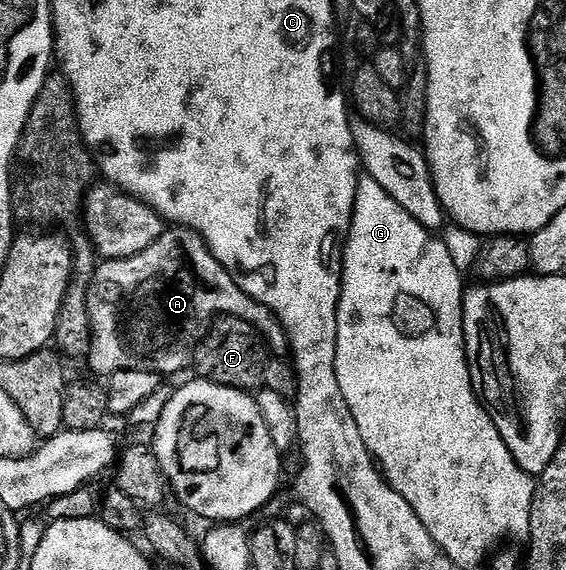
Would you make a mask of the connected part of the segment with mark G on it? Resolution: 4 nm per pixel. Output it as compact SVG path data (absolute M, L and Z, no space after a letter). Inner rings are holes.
M387 200L386 205L362 205L355 204L354 220L350 222L350 228L344 237L344 248L340 253L340 284L342 286L342 298L338 301L338 338L336 339L336 379L344 387L348 387L348 400L350 408L354 410L354 418L356 419L356 427L360 431L360 435L364 439L364 443L368 447L371 457L380 466L381 472L384 474L390 486L399 493L402 498L409 503L412 511L416 511L416 515L420 519L420 523L424 523L424 527L432 535L432 539L438 544L438 548L443 551L450 551L453 545L470 545L470 549L474 553L486 553L493 547L497 541L502 541L505 537L513 535L517 529L525 530L530 523L530 508L534 506L534 494L536 492L536 481L531 474L523 471L516 462L514 457L508 451L508 447L504 443L504 439L500 435L500 431L494 426L494 421L490 418L490 410L482 404L479 394L474 391L474 381L470 378L470 362L466 360L466 333L462 329L462 303L464 300L464 288L462 289L462 273L458 270L458 265L454 262L454 257L450 254L450 249L442 241L437 241L435 234L420 224L404 209L404 207L392 200Z

